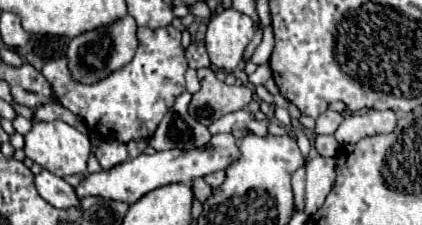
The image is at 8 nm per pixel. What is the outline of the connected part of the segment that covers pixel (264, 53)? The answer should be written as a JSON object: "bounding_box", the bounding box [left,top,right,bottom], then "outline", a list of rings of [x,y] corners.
{"bounding_box":[252,27,274,65],"outline":[[[264,27],[264,37],[262,37],[262,43],[256,47],[256,51],[252,55],[252,63],[256,63],[256,65],[268,63],[268,59],[272,55],[272,49],[274,49],[274,33],[272,33],[272,27]]]}

